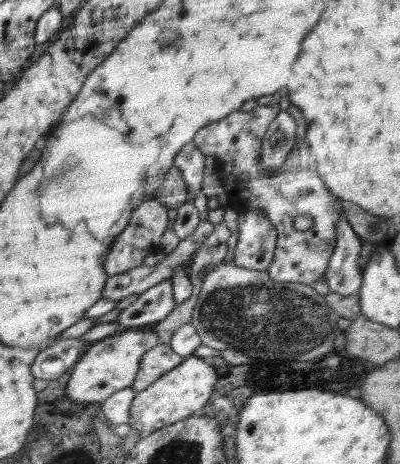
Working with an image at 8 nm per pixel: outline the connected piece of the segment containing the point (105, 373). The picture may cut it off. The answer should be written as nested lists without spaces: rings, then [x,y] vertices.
[[[129,329],[91,343],[73,369],[68,387],[69,397],[76,404],[102,402],[115,391],[121,391],[121,389],[131,386],[140,371],[144,355],[158,343],[159,336],[155,331]]]

